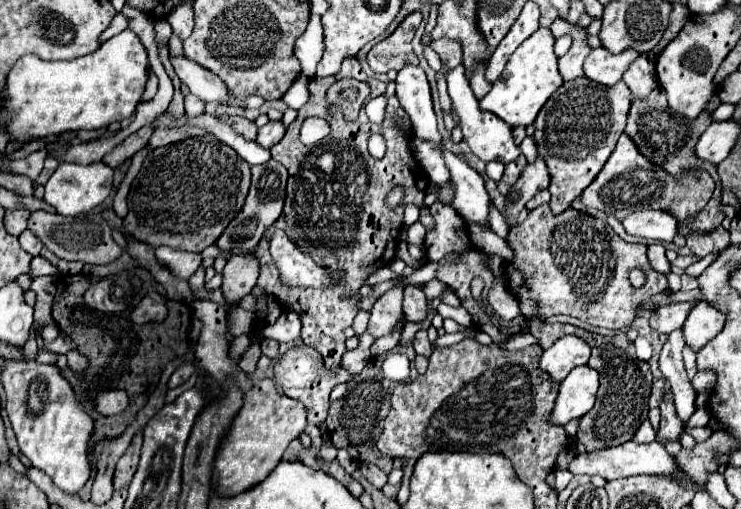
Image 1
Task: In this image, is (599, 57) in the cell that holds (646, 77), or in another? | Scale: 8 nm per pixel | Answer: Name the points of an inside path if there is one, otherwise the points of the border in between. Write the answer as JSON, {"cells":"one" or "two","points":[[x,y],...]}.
{"cells":"two","points":[[622,79],[622,76],[624,76],[624,74],[628,71],[628,68],[637,59],[639,59],[640,56],[643,55]]}

